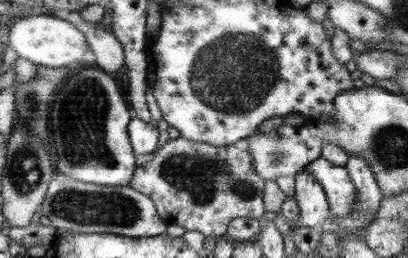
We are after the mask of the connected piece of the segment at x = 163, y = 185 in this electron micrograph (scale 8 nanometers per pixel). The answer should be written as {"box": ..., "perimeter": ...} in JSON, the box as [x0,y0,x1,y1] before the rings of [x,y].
{"box":[128,136,266,238],"perimeter":[[[181,136],[169,139],[148,162],[135,168],[134,178],[128,186],[148,196],[166,224],[178,224],[186,231],[198,231],[205,237],[218,238],[227,233],[232,221],[240,217],[259,219],[266,212],[263,202],[266,181],[253,167],[252,155],[245,139],[228,146],[197,143]]]}

